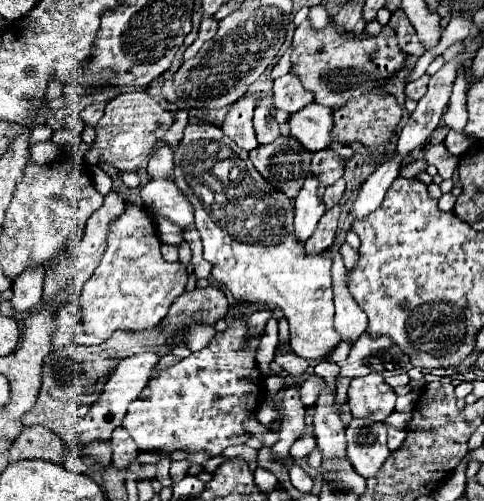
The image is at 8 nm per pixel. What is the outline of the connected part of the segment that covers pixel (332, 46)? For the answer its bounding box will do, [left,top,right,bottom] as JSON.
[291,22,405,108]

